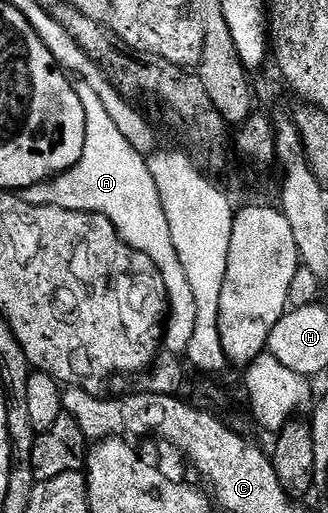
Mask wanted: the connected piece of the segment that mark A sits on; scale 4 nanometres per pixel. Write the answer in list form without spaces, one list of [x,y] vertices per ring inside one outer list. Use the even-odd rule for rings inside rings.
[[[77,81],[75,87],[78,100],[82,100],[82,108],[86,112],[86,140],[82,156],[78,164],[56,175],[50,184],[35,187],[35,201],[63,210],[81,210],[87,214],[106,216],[125,244],[152,258],[152,263],[164,277],[167,309],[170,316],[172,314],[172,319],[169,317],[166,322],[166,346],[171,353],[183,355],[188,349],[190,336],[194,336],[198,307],[194,304],[194,288],[190,288],[190,280],[186,280],[186,268],[182,268],[174,240],[170,240],[170,224],[166,220],[154,176],[150,176],[146,159],[130,148],[122,132],[118,132],[117,126],[110,121],[102,96],[98,96],[98,92],[85,82]]]

